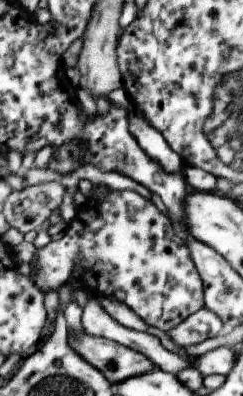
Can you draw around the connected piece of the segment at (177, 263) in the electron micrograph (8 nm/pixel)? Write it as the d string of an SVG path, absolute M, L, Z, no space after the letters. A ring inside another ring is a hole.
M109 190L107 192L107 196L102 198L102 201L96 201L92 198L87 198L85 202L81 206L77 206L75 208L75 217L72 221L68 223L68 231L60 238L60 240L56 240L56 242L48 242L46 246L42 246L42 248L36 249L34 252L36 255L36 260L34 260L33 272L29 274L29 280L34 284L36 289L39 289L39 292L42 295L45 295L50 291L58 291L58 288L68 282L69 276L72 272L73 266L75 264L79 264L83 269L83 275L81 275L81 279L85 280L88 284L91 277L88 276L90 270L94 272L98 272L98 274L104 274L110 282L106 282L108 286L106 286L106 290L102 290L104 292L104 296L112 296L116 301L123 303L126 305L138 318L142 319L146 325L156 327L157 329L162 330L162 332L170 331L174 329L174 326L181 324L188 316L191 316L194 312L201 310L203 308L203 289L200 278L194 269L192 260L190 259L188 250L184 245L183 240L180 240L176 234L174 234L174 230L172 230L171 220L152 202L145 200L142 196L136 194L133 191L112 191ZM88 238L88 258L84 255L84 240Z

